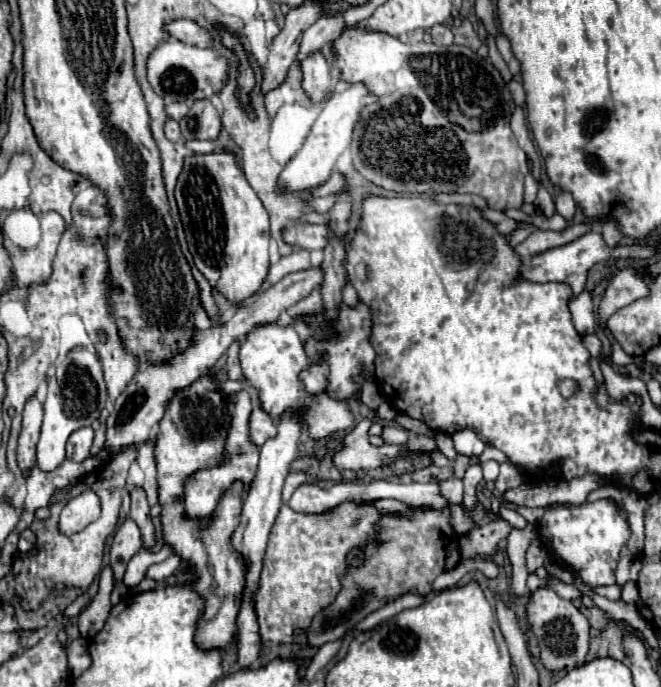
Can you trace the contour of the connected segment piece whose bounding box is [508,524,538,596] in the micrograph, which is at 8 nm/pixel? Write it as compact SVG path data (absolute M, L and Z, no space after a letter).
M526 524L526 528L522 530L514 528L508 536L508 558L512 562L512 590L516 596L522 596L528 592L526 588L526 578L528 578L526 550L536 536L538 534L536 534L534 524Z

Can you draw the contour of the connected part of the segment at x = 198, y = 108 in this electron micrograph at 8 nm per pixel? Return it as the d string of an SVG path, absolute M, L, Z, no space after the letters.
M202 98L200 102L194 102L188 110L188 114L180 120L180 130L186 140L214 140L218 138L222 128L220 114L212 106L208 98Z

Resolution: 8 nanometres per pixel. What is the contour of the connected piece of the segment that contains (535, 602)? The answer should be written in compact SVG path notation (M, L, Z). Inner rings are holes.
M538 588L528 604L528 624L538 638L540 660L548 670L572 670L574 666L584 664L584 656L590 644L590 624L570 600L560 598L550 588Z

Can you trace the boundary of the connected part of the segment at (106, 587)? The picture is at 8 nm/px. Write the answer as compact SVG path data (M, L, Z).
M104 566L100 572L100 590L96 598L80 612L78 616L78 629L80 636L87 642L92 640L106 624L106 618L110 614L110 592L114 588L114 574L110 566Z

